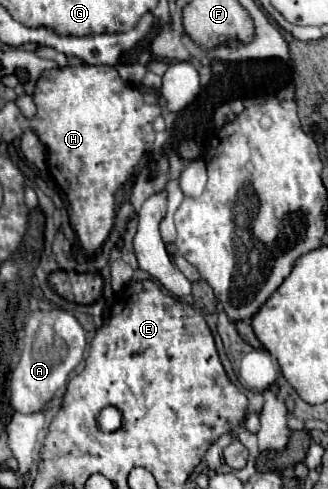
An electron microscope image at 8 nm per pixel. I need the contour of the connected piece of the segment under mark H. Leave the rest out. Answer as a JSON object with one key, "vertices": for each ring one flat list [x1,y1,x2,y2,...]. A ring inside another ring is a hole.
{"vertices":[[77,65,65,69,43,71,37,79,33,101,37,115,25,121,25,127,33,129,41,143,49,151,49,171,57,185,65,191,69,201,69,223,77,233,79,249,85,257,93,257,111,233,115,219,115,191,129,179,135,165,153,143,153,119,161,115,159,105,145,105,143,95,133,85,125,83,115,67,109,65]]}

